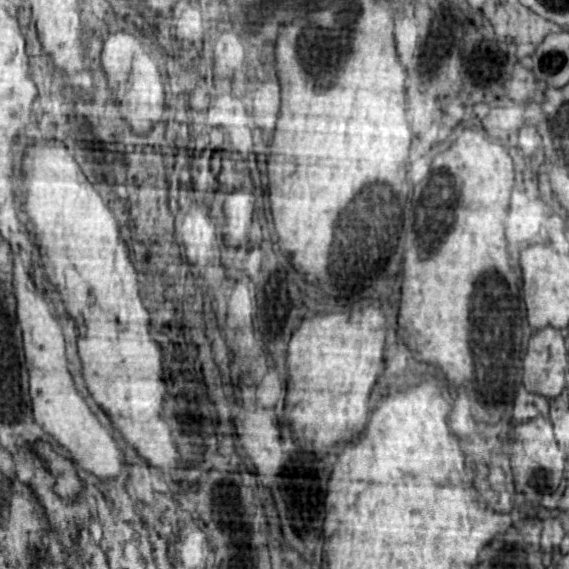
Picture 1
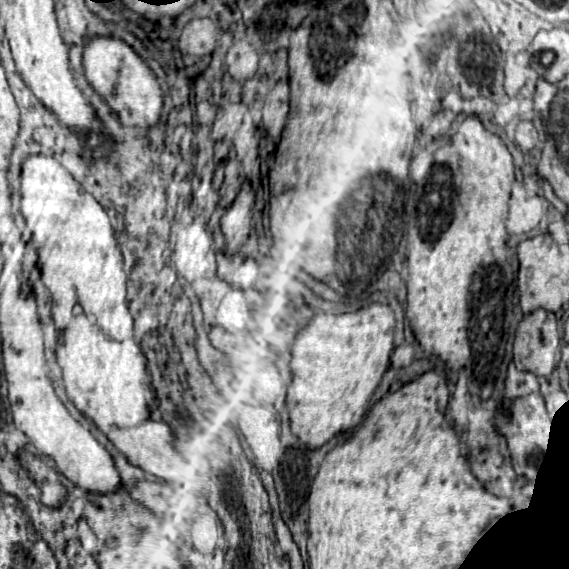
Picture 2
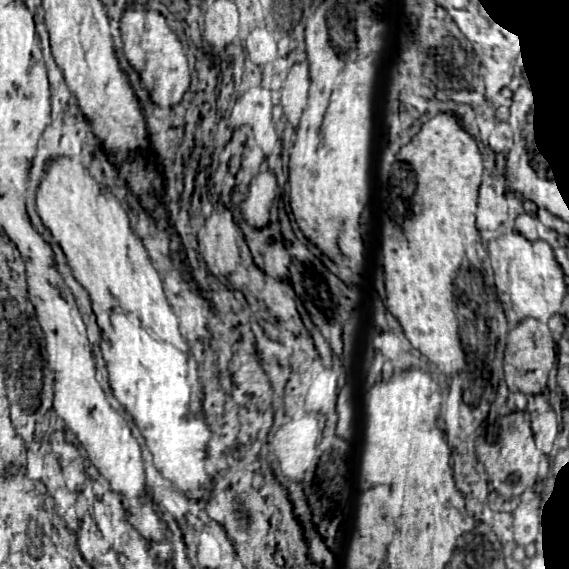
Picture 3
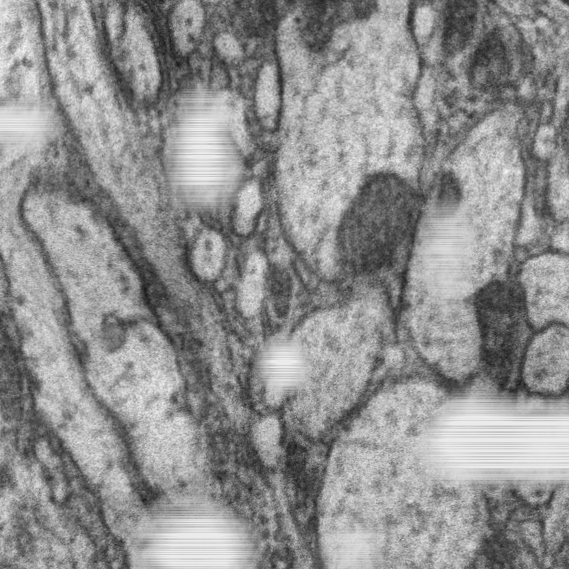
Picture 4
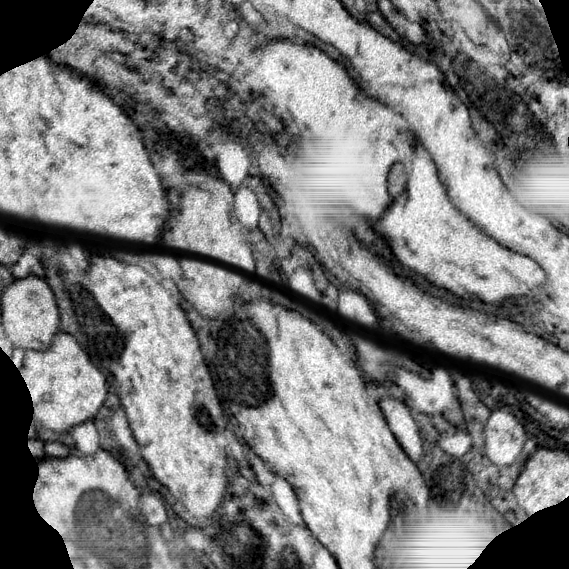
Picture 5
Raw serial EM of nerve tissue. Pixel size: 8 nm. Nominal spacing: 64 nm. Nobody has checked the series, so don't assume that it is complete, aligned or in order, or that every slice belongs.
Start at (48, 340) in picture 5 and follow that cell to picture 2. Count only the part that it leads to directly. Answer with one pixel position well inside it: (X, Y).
(536, 338)

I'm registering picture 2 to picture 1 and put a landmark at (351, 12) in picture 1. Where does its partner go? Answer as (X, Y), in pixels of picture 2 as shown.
(357, 14)

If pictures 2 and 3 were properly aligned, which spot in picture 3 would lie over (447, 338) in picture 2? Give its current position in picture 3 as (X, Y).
(435, 343)

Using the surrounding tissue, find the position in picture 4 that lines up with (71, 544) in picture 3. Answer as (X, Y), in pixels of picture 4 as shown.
(62, 557)

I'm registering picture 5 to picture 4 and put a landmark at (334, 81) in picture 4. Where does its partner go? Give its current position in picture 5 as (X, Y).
(361, 472)

